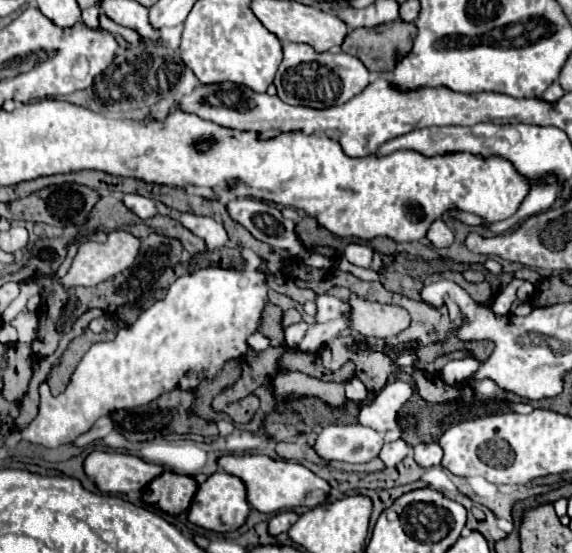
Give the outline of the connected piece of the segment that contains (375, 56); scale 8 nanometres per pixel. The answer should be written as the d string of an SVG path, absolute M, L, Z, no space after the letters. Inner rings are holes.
M393 21L373 29L355 29L341 43L341 51L359 57L371 71L393 71L397 59L411 51L415 35L415 25L405 21Z

